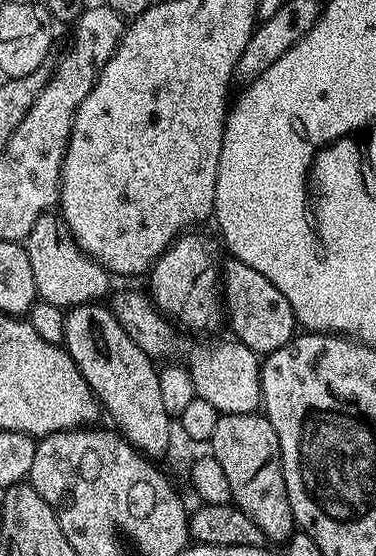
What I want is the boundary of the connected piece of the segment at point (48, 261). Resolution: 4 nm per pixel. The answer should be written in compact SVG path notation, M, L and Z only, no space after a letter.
M49 210L40 216L22 243L26 254L30 254L30 267L34 269L34 286L39 299L67 310L80 304L103 301L103 296L109 295L108 287L113 277L76 245L71 234L66 234L61 217L55 211Z

